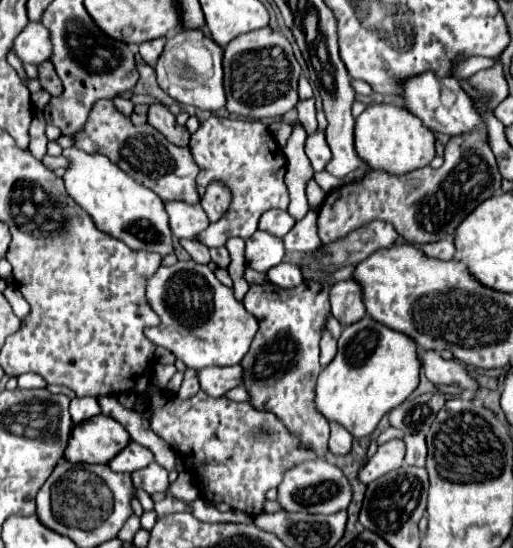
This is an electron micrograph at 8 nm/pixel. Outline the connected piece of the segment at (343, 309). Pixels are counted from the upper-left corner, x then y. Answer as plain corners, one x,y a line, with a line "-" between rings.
354,278
340,280
330,290
332,316
338,318
342,326
348,326
366,316
366,308
362,302
362,288

